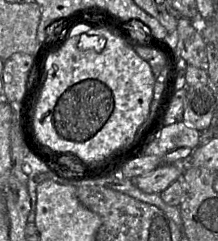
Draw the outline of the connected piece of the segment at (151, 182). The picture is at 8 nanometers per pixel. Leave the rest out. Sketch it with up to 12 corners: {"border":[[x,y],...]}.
{"border":[[185,162],[163,164],[131,180],[146,193],[160,194],[182,178]]}

